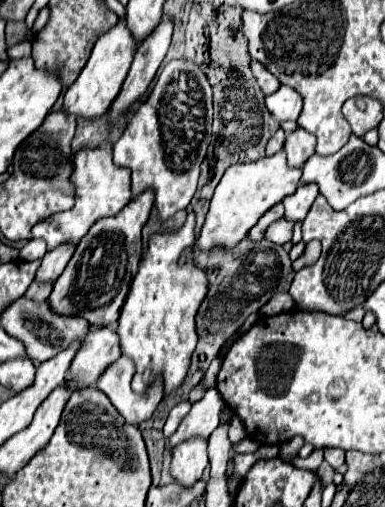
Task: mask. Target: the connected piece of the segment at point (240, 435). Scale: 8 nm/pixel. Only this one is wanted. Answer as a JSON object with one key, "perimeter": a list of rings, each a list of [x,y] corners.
{"perimeter":[[[233,416],[233,420],[231,420],[231,428],[229,428],[229,440],[231,440],[233,444],[237,444],[237,442],[241,442],[245,436],[247,436],[247,434],[245,434],[245,426],[243,426],[243,422],[241,422],[237,416]]]}

